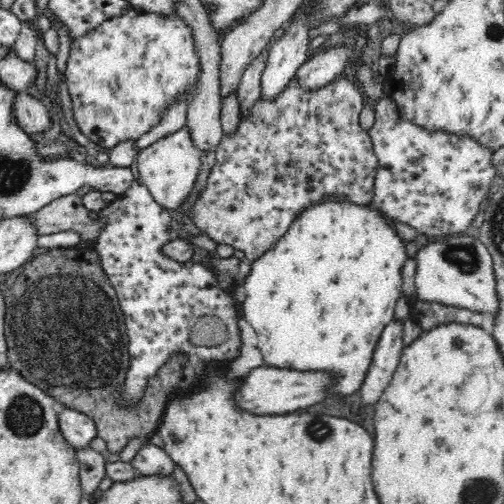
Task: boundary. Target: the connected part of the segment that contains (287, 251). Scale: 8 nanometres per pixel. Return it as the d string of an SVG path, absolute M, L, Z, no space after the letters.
M327 195L321 202L310 204L310 208L306 208L302 214L294 218L294 222L288 228L288 233L282 236L272 249L266 251L262 258L251 262L250 274L242 282L248 298L240 306L241 317L245 318L256 332L257 347L262 353L265 367L329 372L333 376L333 381L329 386L330 396L348 396L348 394L354 394L362 386L366 372L371 366L376 344L384 327L394 320L394 307L398 298L403 296L401 268L408 260L404 240L396 235L391 219L371 205L356 204L355 201L349 200L349 197L340 197L340 195Z

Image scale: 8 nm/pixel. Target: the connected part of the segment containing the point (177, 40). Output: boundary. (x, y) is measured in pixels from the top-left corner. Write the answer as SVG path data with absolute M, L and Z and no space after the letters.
M130 7L114 18L106 19L97 31L90 31L70 43L64 72L67 96L74 120L89 142L111 149L120 142L136 140L162 120L166 106L174 102L174 98L185 94L188 101L192 100L200 76L200 57L194 50L190 30L179 13L158 15Z

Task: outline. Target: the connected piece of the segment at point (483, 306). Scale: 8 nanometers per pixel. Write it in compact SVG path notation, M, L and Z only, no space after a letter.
M450 235L442 240L430 240L416 252L415 286L418 299L442 305L490 312L495 317L499 309L493 259L481 241L470 236Z

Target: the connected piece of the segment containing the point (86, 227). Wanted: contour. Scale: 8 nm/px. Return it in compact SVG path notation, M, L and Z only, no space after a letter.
M76 192L57 198L45 207L40 208L40 210L31 214L31 220L33 220L33 225L36 227L38 235L51 235L72 230L80 235L82 242L89 242L89 244L95 245L105 225L105 220L103 218L90 219L88 211L82 205L82 197Z

